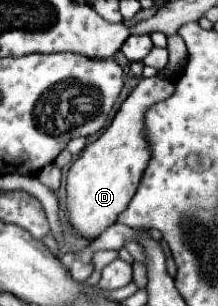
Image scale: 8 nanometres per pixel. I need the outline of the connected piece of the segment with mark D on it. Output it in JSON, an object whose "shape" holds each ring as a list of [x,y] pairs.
{"shape":[[[141,79],[139,85],[131,91],[131,95],[123,101],[121,109],[113,117],[111,125],[103,131],[103,135],[97,141],[89,143],[81,151],[81,155],[71,163],[71,169],[67,171],[65,203],[73,235],[83,239],[101,237],[101,233],[111,227],[117,221],[117,215],[129,205],[149,161],[143,115],[153,103],[167,99],[173,91],[175,83],[169,79]]]}

